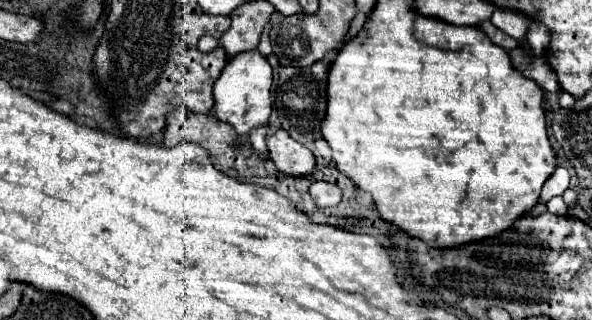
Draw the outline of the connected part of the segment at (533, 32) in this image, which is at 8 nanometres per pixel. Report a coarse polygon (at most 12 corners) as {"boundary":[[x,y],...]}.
{"boundary":[[531,22],[526,39],[532,51],[543,55],[549,46],[549,30]]}

